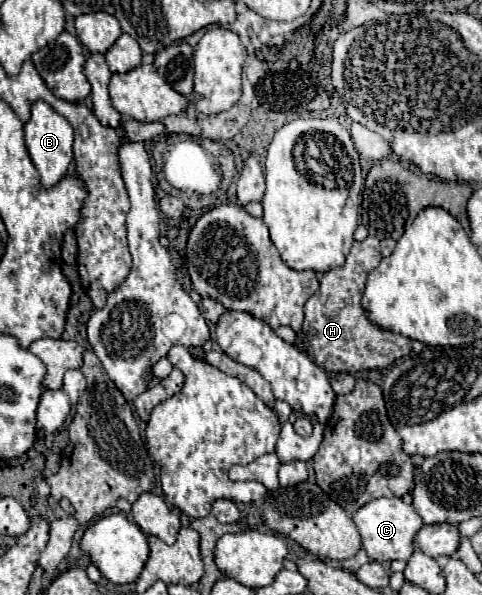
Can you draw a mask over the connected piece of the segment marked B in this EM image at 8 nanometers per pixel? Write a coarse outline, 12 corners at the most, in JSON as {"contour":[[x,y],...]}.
{"contour":[[37,100],[25,124],[25,144],[53,188],[73,160],[73,128]]}

